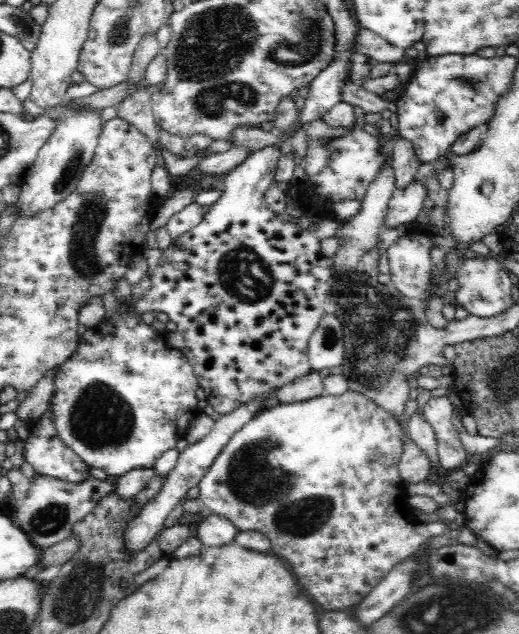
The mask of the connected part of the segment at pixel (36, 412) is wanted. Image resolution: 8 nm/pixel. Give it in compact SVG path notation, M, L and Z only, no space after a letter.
M56 369L49 370L31 388L24 400L17 406L18 419L31 423L36 422L50 407L50 398L54 392L54 374Z

